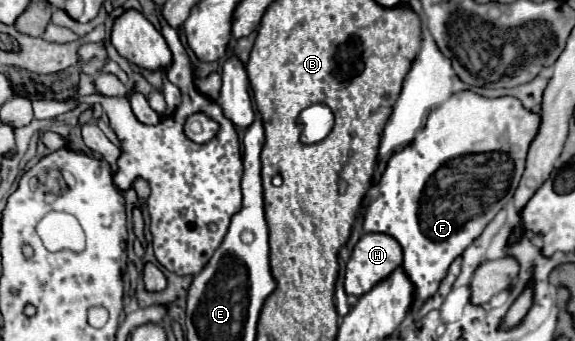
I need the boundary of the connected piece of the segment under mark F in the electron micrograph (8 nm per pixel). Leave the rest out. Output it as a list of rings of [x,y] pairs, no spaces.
[[[466,89],[452,93],[442,105],[430,111],[414,141],[390,157],[386,171],[380,177],[380,193],[366,211],[364,231],[386,233],[402,245],[402,269],[414,285],[412,311],[418,311],[422,303],[438,291],[438,285],[446,277],[450,263],[510,201],[520,183],[526,151],[534,139],[534,133],[538,131],[538,125],[540,117],[526,111],[516,97],[490,99]]]

